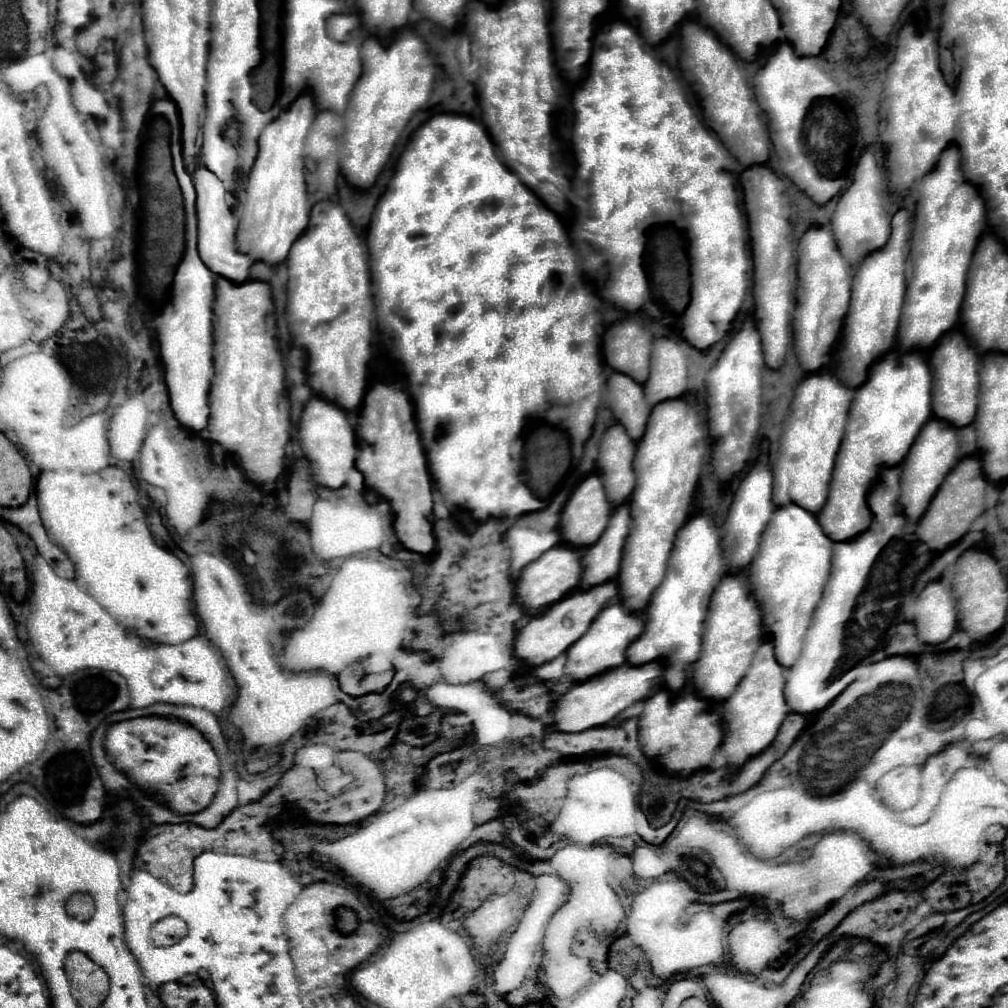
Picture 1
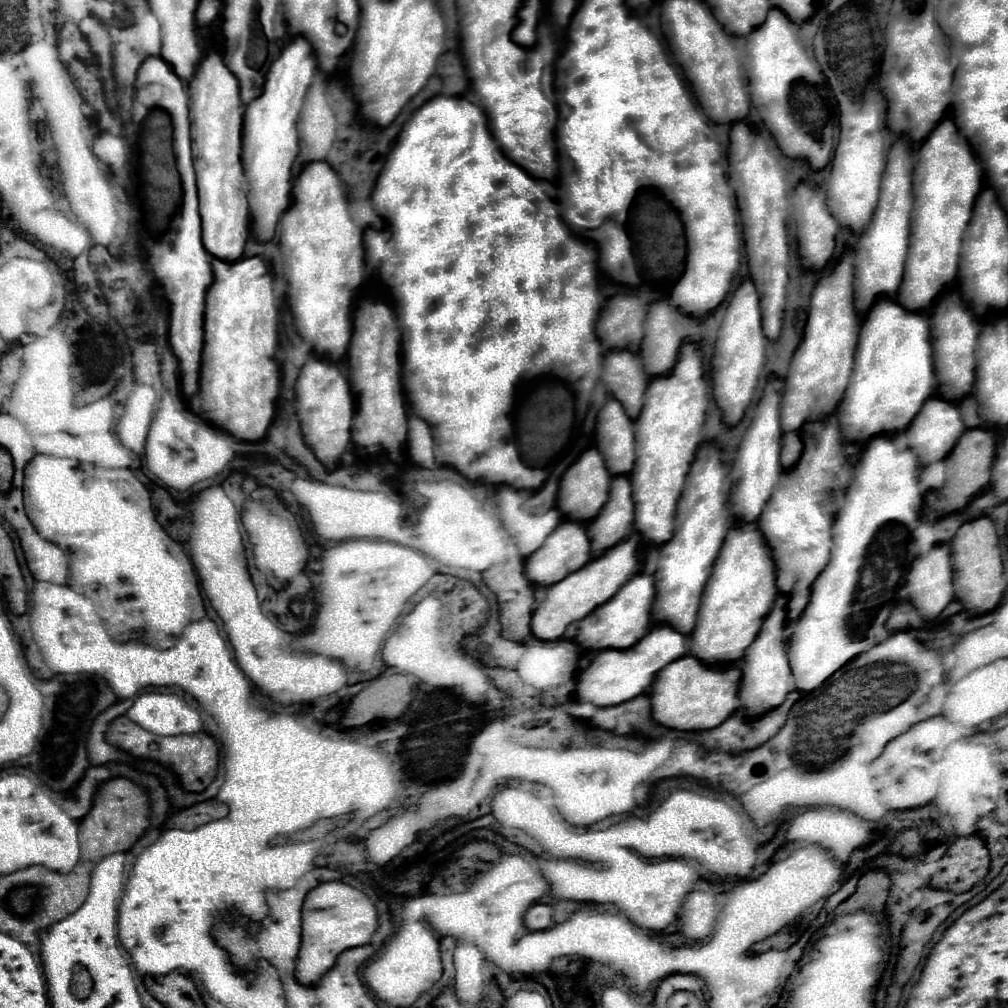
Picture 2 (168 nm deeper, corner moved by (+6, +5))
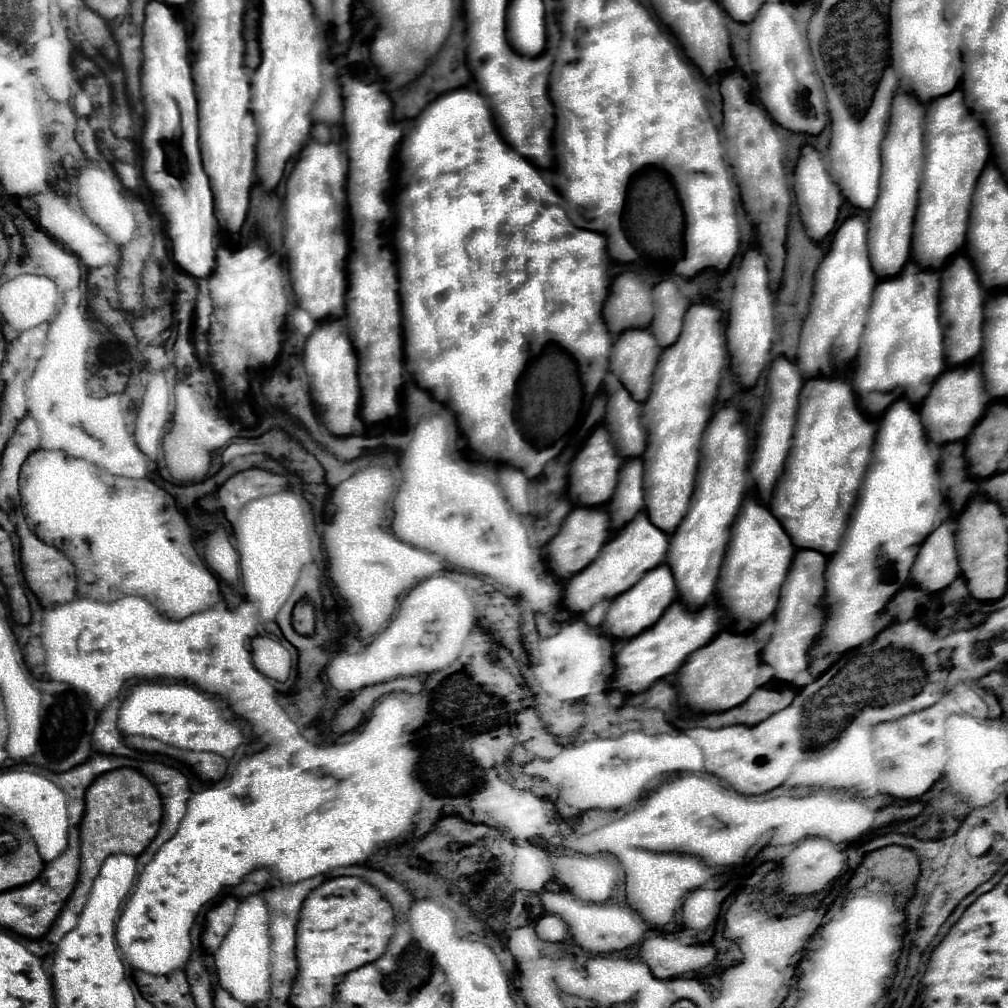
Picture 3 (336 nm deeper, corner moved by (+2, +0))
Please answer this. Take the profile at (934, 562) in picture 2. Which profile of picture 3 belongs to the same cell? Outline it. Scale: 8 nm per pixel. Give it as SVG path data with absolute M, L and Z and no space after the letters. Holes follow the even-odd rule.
M947 521L925 539L925 545L921 545L911 569L911 583L917 589L937 593L959 577L955 529L955 521Z

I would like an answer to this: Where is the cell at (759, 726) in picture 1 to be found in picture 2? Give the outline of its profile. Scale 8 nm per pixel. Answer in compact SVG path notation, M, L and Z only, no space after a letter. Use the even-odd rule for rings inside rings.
M779 594L769 616L765 618L761 632L757 634L757 640L745 650L743 660L739 662L739 668L743 670L741 678L741 690L739 698L745 708L747 716L761 716L769 708L777 708L777 704L783 704L785 696L793 690L793 676L785 652L785 626L787 626L787 602L789 598L785 594Z

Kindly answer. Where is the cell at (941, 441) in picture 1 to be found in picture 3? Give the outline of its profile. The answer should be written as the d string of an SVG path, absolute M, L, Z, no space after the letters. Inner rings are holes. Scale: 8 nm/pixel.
M975 363L957 369L947 369L935 381L929 397L925 397L925 401L919 405L919 415L921 415L921 423L925 425L927 441L935 445L943 445L943 443L965 439L979 423L979 419L985 415L987 403L989 401L983 387L983 377Z

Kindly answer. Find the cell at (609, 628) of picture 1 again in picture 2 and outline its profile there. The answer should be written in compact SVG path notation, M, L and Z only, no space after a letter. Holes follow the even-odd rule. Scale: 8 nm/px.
M639 572L635 574L609 602L597 606L589 616L581 620L581 628L575 632L575 640L585 650L601 650L601 648L631 648L649 632L653 626L653 608L655 600L655 588L653 588L653 576Z

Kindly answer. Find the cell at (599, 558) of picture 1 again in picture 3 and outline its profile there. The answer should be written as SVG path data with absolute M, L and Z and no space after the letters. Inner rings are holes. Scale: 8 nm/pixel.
M629 459L619 473L617 493L607 505L611 531L625 527L639 511L643 511L643 465L641 459Z

